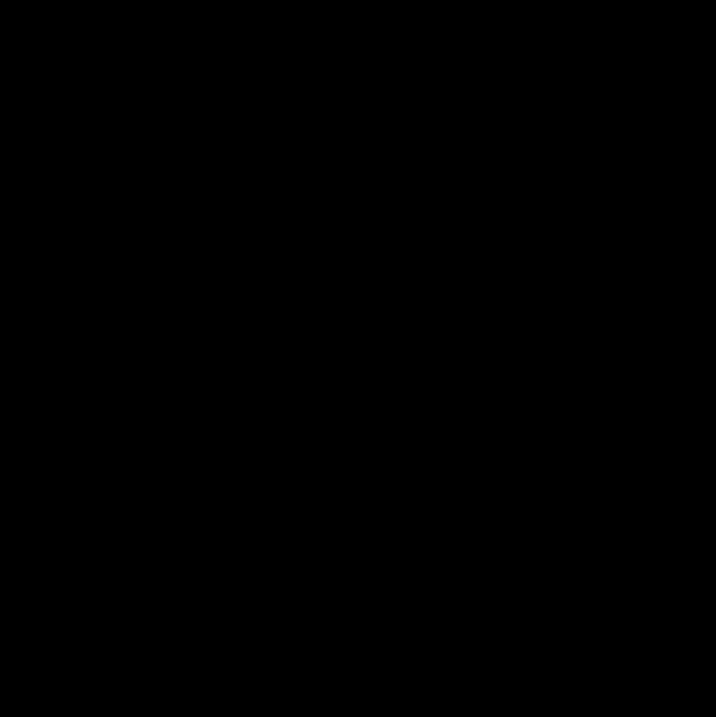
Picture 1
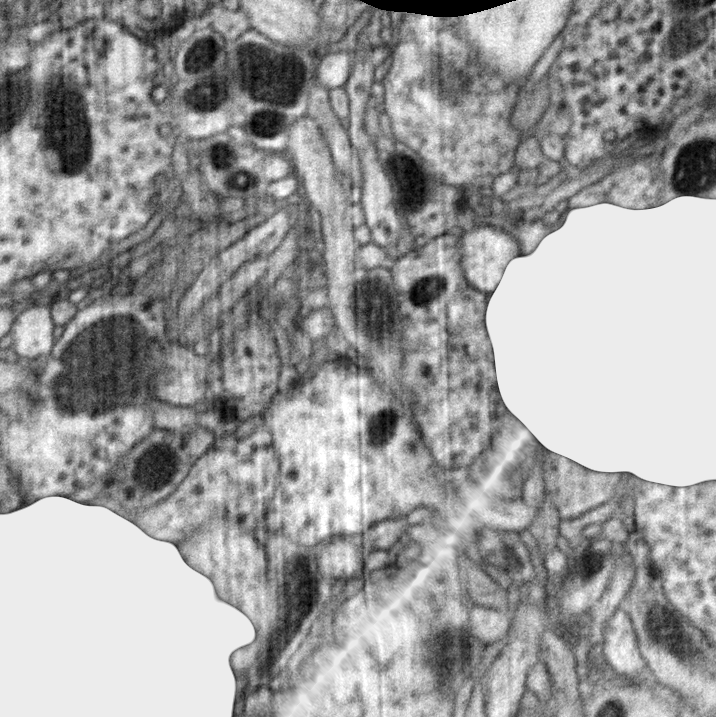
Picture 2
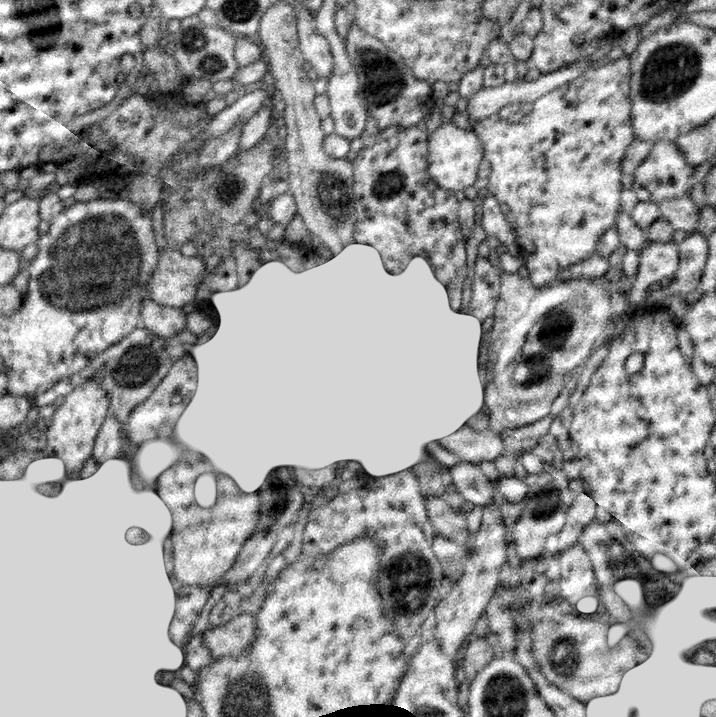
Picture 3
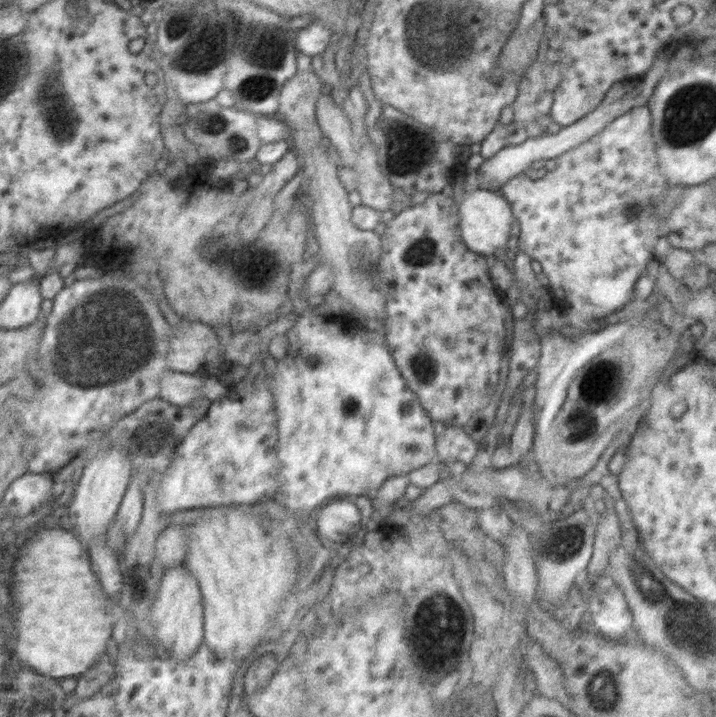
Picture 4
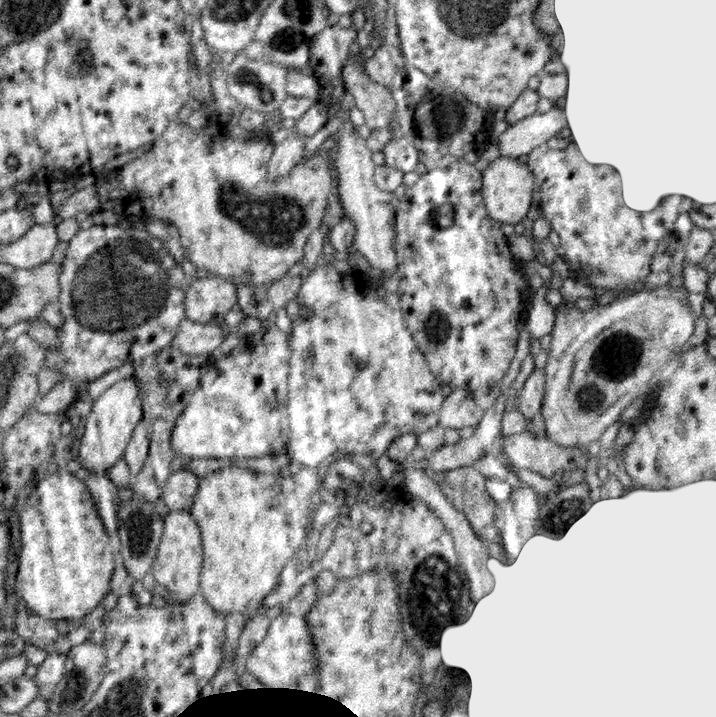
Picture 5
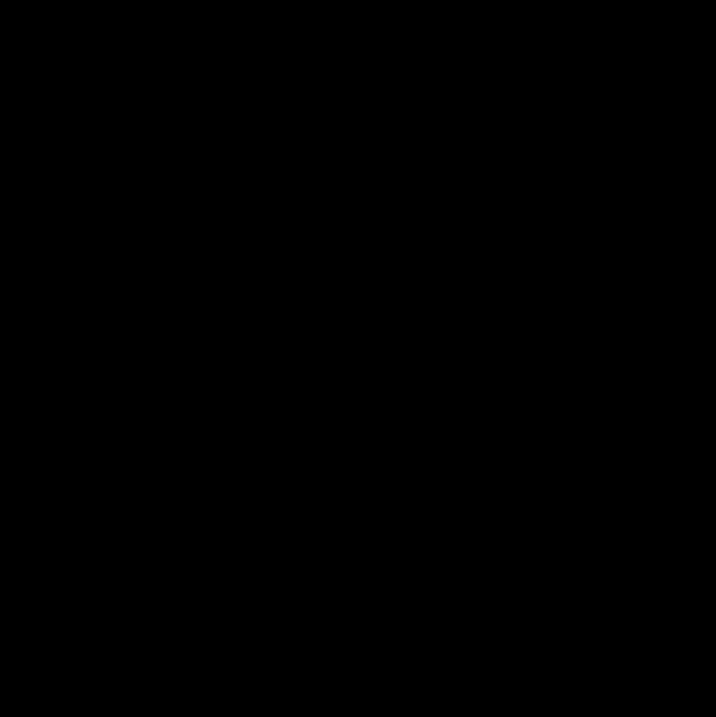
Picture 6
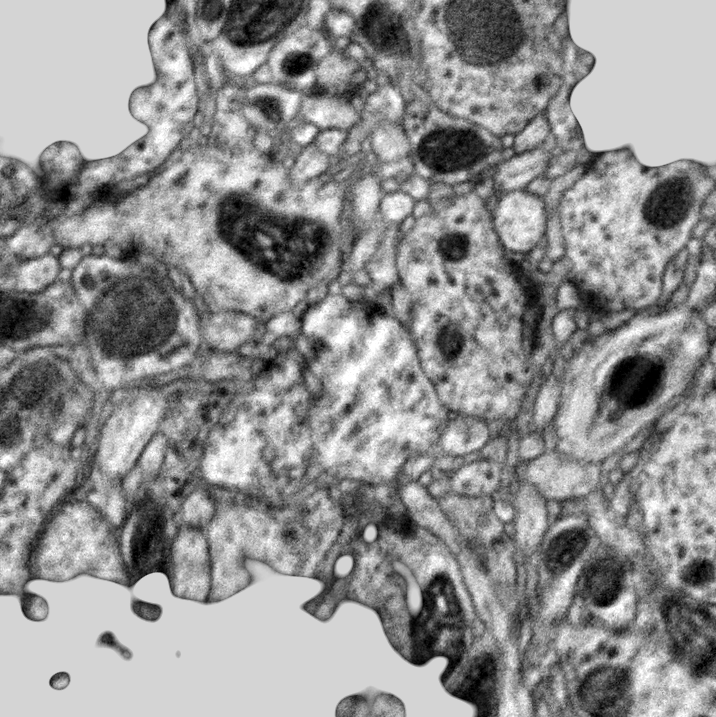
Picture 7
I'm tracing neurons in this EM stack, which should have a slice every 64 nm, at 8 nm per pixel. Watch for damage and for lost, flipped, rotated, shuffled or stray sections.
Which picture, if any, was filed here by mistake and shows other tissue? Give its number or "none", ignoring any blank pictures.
none

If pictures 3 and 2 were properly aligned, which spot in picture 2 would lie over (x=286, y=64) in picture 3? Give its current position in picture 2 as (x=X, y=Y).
(x=320, y=177)

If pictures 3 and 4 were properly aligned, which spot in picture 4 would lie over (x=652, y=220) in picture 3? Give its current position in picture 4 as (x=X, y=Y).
(x=683, y=265)

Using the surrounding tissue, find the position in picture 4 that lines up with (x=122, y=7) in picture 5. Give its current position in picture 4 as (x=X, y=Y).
(x=93, y=62)

